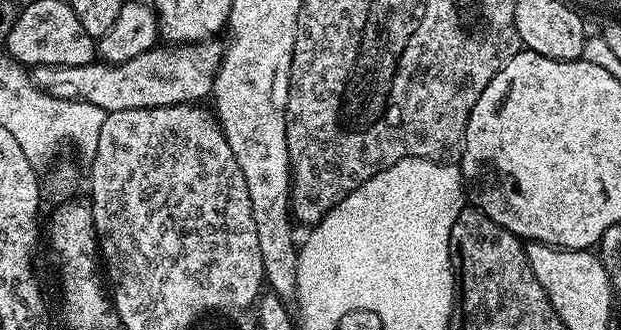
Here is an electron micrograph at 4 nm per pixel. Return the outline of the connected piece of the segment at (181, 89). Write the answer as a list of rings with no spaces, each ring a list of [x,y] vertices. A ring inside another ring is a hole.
[[[217,41],[158,45],[152,47],[147,53],[139,53],[139,57],[131,57],[131,61],[112,65],[106,65],[101,61],[94,61],[87,65],[38,65],[32,68],[31,74],[33,83],[43,93],[67,101],[83,101],[87,105],[99,105],[99,109],[107,113],[123,109],[155,109],[180,103],[196,104],[198,101],[208,100],[213,94],[213,82],[221,64],[222,54],[222,44],[220,42],[217,44]]]

